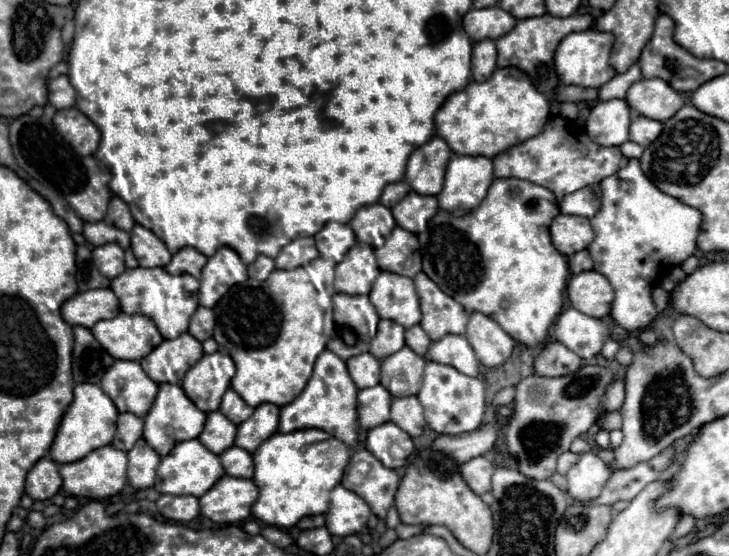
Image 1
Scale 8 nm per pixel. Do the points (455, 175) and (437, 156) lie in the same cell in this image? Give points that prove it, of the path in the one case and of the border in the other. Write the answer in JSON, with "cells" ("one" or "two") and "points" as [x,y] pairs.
{"cells":"two","points":[[436,197],[442,191],[447,165],[448,162],[453,158],[454,154]]}

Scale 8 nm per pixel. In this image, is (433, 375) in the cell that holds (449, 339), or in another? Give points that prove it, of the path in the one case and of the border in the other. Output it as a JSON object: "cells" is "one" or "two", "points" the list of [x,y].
{"cells":"two","points":[[427,361],[453,366],[454,368],[456,368],[456,370],[459,370],[460,372],[467,374],[468,376],[480,377]]}

